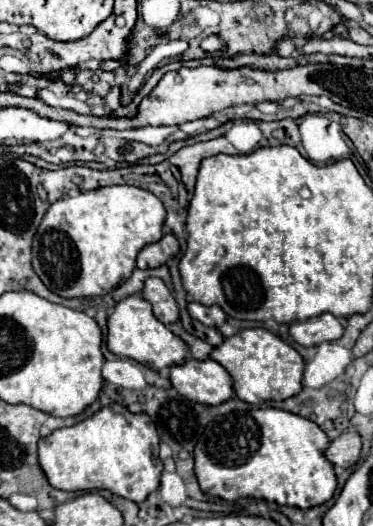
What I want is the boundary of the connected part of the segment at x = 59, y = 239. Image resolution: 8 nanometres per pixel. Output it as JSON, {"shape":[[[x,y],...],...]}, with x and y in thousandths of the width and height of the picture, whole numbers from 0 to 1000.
{"shape":[[[273,354],[257,361],[177,373],[134,388],[118,418],[102,430],[86,464],[86,506],[107,532],[166,567],[279,563],[327,536],[338,536],[365,510],[365,483],[402,460],[434,452],[434,426],[445,399],[434,384],[397,361],[370,354]]]}

